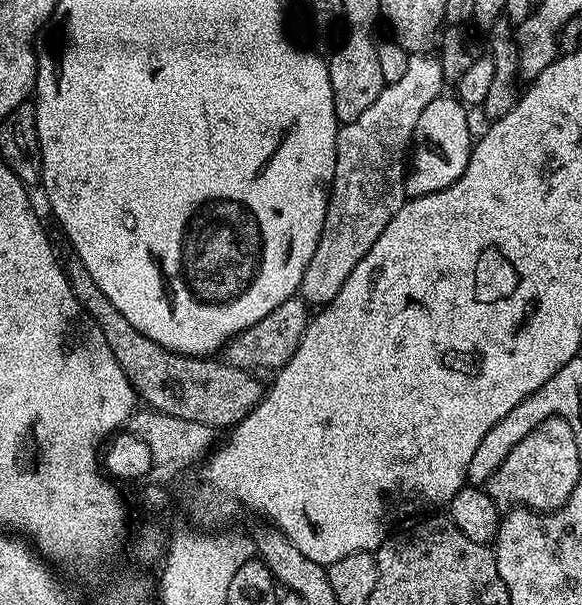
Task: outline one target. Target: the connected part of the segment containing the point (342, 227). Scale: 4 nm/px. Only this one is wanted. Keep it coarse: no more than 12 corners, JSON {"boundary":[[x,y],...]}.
{"boundary":[[440,57],[337,131],[329,203],[299,291],[339,296],[407,201],[415,124]]}

